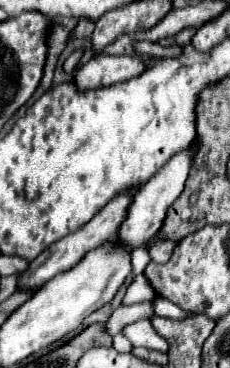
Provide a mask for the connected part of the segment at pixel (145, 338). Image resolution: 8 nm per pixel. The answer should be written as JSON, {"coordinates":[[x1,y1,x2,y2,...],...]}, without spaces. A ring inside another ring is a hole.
{"coordinates":[[148,319,126,325,122,333,130,339,130,343,134,347,148,347,148,349,156,349,156,351,166,351,168,349,166,347,168,343,162,341,162,337,154,331,154,327]]}

